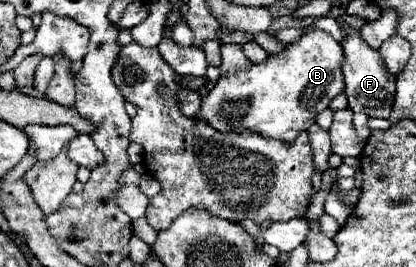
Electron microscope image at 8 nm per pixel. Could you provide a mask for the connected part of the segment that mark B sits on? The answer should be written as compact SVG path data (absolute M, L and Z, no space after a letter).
M306 28L304 34L296 42L286 44L282 52L270 54L264 62L252 64L248 70L230 70L222 76L204 98L198 118L216 130L240 132L248 128L268 138L292 142L314 124L316 116L326 110L330 100L342 90L342 46L328 32Z

